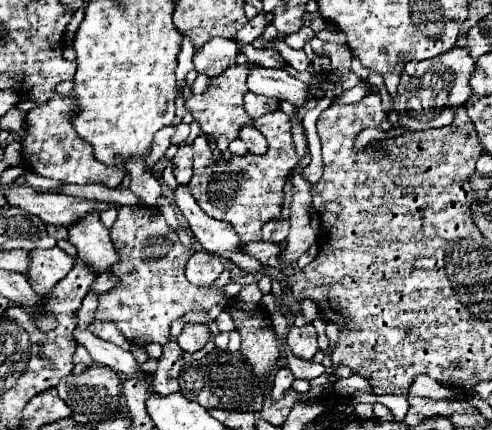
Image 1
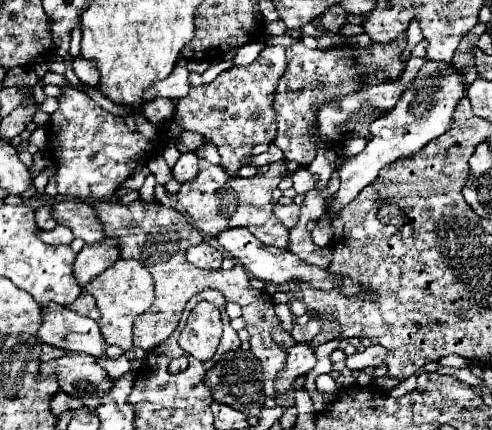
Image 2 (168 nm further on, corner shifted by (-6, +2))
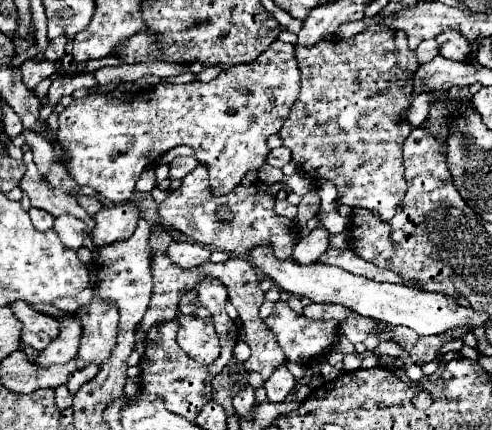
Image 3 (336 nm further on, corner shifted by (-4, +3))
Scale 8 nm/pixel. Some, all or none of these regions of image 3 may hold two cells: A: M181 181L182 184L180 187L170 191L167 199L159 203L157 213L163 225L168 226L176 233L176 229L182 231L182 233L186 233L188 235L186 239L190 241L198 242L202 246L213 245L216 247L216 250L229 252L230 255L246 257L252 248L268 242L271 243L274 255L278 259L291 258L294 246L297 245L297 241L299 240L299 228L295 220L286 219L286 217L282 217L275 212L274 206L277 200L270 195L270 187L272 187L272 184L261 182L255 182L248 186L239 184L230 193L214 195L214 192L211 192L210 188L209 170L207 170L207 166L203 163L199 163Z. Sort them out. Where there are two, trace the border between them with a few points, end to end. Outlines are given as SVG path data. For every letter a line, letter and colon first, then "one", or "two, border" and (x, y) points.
A: one

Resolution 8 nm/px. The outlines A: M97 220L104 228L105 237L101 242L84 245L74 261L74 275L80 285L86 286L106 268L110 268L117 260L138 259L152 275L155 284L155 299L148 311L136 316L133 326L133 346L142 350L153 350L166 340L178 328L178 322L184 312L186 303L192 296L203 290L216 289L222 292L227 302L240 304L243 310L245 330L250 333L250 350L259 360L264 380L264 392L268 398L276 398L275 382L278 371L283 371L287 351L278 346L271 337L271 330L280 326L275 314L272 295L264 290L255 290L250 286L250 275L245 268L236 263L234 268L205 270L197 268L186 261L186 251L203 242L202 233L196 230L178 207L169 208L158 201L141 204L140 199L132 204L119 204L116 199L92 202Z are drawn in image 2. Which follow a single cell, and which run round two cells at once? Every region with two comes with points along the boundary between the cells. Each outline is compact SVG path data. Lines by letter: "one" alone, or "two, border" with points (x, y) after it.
A: two, border (105, 235), (111, 235), (117, 240), (120, 258)

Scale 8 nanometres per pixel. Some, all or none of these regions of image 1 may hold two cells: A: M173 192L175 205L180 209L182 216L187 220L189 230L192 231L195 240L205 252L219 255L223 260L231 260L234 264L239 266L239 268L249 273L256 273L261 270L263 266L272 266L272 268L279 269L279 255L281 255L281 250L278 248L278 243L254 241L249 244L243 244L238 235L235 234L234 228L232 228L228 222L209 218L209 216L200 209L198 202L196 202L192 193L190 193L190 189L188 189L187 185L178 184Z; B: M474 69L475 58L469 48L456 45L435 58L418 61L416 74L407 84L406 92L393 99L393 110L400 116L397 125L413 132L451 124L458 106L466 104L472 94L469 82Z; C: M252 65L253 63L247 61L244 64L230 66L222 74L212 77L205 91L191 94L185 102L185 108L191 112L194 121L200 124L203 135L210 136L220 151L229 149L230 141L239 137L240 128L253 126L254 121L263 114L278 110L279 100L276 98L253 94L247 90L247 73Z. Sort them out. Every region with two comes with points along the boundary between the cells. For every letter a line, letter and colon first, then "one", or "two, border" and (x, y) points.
A: two, border (243, 244), (240, 250), (255, 257), (263, 265)
B: one
C: two, border (248, 90), (243, 95), (242, 105), (247, 115), (253, 121)

